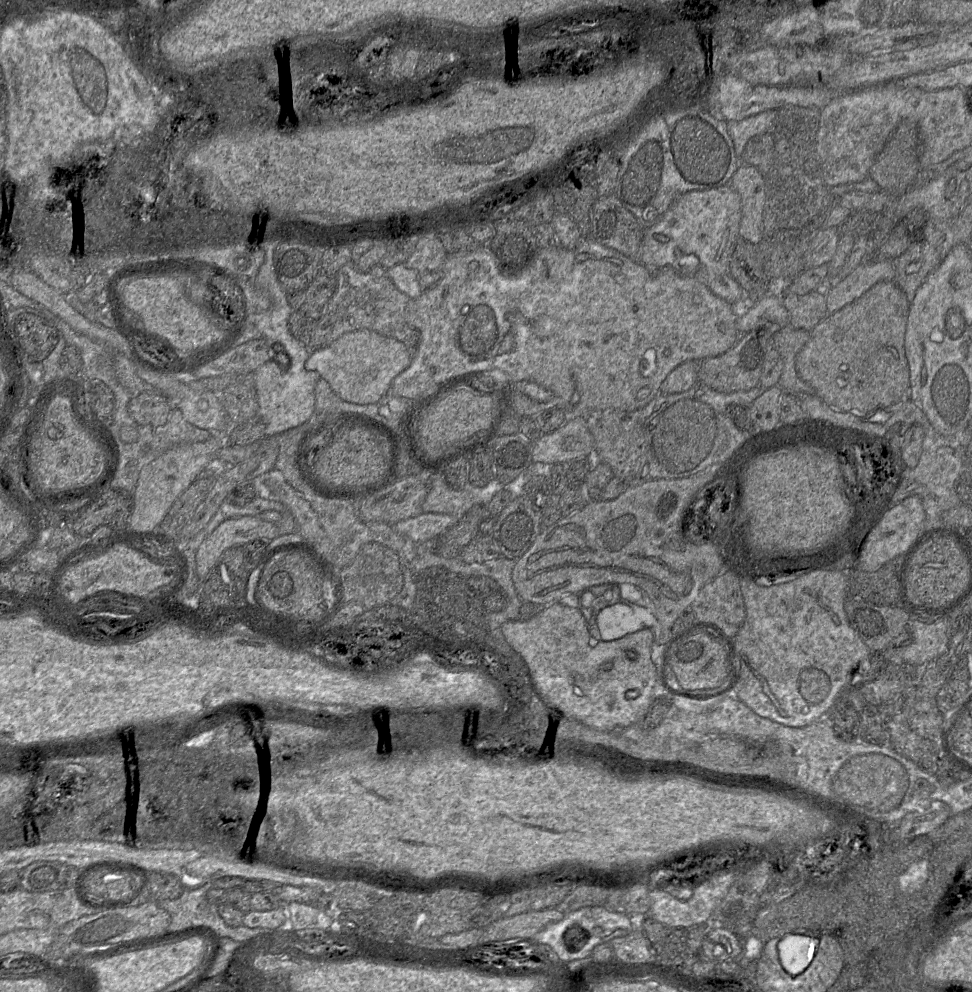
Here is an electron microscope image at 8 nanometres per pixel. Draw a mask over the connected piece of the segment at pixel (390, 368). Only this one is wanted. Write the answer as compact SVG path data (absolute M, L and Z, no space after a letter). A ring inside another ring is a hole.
M359 329L316 349L306 360L305 368L318 372L343 400L370 404L387 393L394 378L407 369L411 361L412 350L405 343L373 330Z

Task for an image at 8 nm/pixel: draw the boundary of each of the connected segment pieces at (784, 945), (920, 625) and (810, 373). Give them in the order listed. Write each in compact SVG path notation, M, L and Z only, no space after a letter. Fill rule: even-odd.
M785 934L778 943L779 961L787 974L797 976L808 968L817 952L817 938L809 934Z
M910 616L909 630L910 642L908 644L873 654L882 655L888 664L922 665L947 653L949 644L947 617L922 621Z
M880 281L852 303L827 315L810 331L809 340L795 357L798 376L813 387L828 406L855 415L911 399L909 366L904 350L910 303L895 281Z

